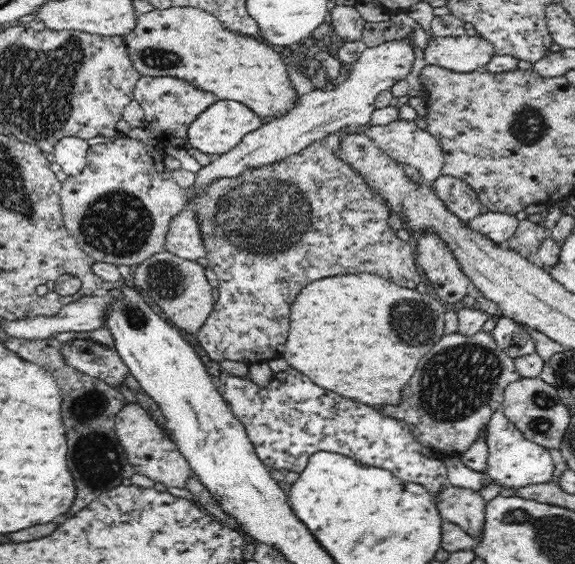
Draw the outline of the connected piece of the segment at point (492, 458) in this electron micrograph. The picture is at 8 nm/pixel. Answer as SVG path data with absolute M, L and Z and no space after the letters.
M501 404L492 414L488 425L486 442L489 447L489 456L485 471L492 482L496 482L504 488L520 489L520 487L540 485L553 481L556 464L554 464L548 448L526 438L504 415Z

